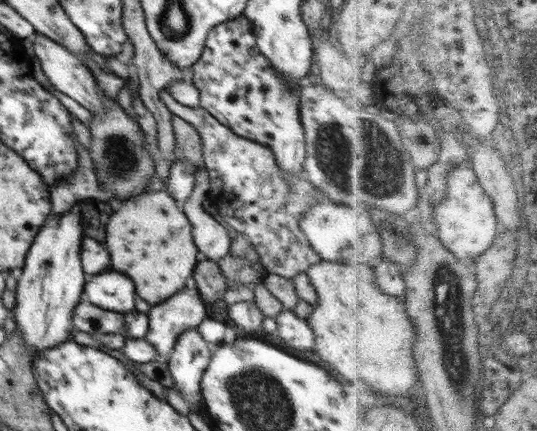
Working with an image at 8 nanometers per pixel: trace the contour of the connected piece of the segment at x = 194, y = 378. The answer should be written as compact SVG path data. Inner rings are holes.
M196 328L179 335L170 355L168 367L174 380L174 389L190 406L204 404L201 379L209 364L213 347Z

